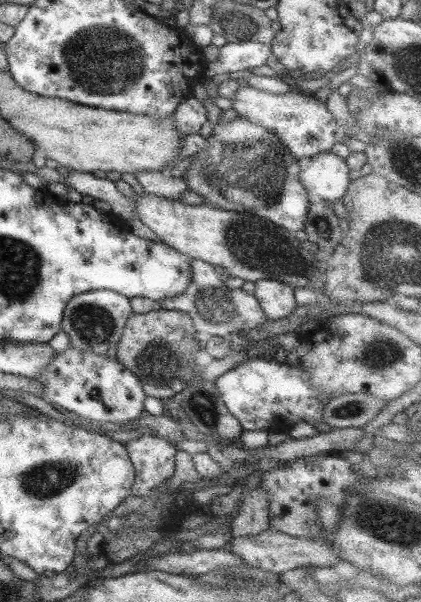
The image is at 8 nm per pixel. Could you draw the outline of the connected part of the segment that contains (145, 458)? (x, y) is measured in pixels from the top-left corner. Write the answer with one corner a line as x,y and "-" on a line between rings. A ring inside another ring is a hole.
143,435
123,444
127,457
132,463
134,482
131,496
145,497
153,495
151,491
161,486
173,475
175,446
157,436

